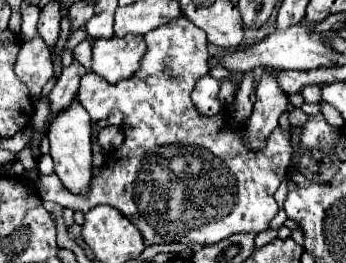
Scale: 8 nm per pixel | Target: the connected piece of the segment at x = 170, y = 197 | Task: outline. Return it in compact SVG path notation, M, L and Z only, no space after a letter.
M185 16L173 20L171 24L159 26L145 34L147 54L141 60L139 72L131 78L123 78L115 84L87 72L79 86L79 102L87 110L92 121L106 119L108 110L123 112L123 134L125 142L109 156L101 170L101 176L93 180L87 194L89 208L107 204L125 214L145 236L147 244L189 244L207 246L225 240L231 234L259 234L269 228L279 206L273 198L279 184L285 180L287 168L291 164L291 142L289 132L277 128L267 146L259 152L247 150L243 144L243 130L231 116L219 114L213 118L201 116L191 102L191 90L195 82L209 73L210 67L207 36Z

